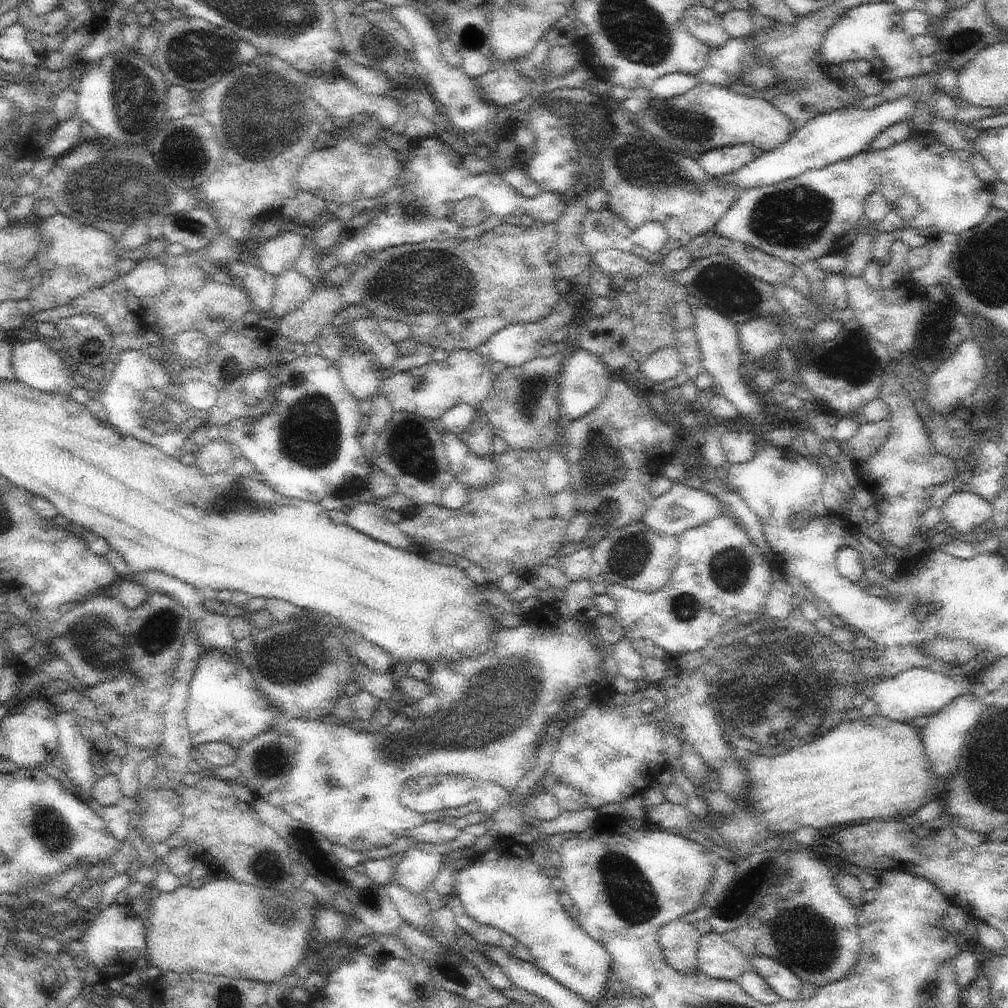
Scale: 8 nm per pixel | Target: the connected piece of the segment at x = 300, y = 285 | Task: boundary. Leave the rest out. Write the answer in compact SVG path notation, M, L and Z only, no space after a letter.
M294 268L283 272L275 284L271 315L284 318L300 308L314 291L313 284L300 271Z

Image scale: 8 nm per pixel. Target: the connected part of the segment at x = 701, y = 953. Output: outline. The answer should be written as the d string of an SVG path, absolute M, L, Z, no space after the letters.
M717 932L701 936L698 945L697 970L705 975L734 981L753 964L743 954L736 943L731 943Z

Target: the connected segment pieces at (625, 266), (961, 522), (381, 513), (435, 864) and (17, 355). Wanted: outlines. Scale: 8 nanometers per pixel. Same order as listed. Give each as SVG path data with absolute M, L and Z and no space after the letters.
M606 249L594 251L591 256L593 264L596 264L609 277L617 272L625 275L633 275L638 278L641 274L651 273L653 264L649 263L644 258L630 252L622 252L618 249Z
M960 491L951 494L944 503L940 504L944 520L946 520L950 531L953 533L964 532L966 535L971 535L971 530L976 526L982 526L984 522L992 521L995 513L995 508L992 503L984 500L979 494L974 491Z
M358 503L348 509L347 523L374 540L405 551L410 550L414 546L415 540L403 533L398 524L392 523L385 511L384 507L375 503Z
M434 843L413 844L402 853L394 877L400 884L410 889L410 892L424 894L433 889L432 882L436 880L445 857L438 852Z
M31 337L28 342L14 343L12 366L20 382L44 392L69 394L76 387L68 374L69 367L65 363L65 357L53 351L41 337L38 340Z

